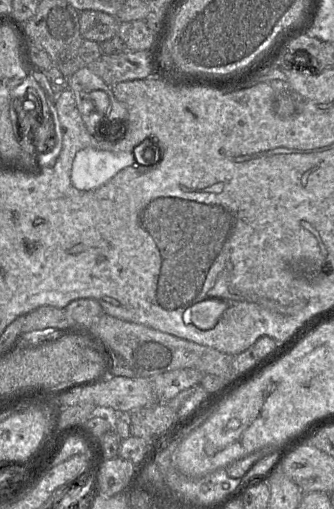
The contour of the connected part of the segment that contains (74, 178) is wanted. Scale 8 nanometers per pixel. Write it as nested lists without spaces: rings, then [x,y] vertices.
[[[86,147],[79,150],[73,159],[71,181],[80,190],[94,189],[132,165],[135,165],[135,159],[130,151],[104,151]]]

